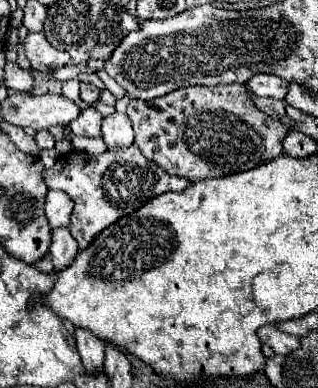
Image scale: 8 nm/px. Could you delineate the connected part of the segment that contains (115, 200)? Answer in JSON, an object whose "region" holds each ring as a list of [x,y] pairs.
{"region":[[[135,145],[123,149],[107,149],[101,155],[71,151],[67,155],[61,155],[51,169],[45,169],[43,177],[49,189],[61,189],[75,201],[71,215],[71,235],[77,239],[81,249],[87,247],[99,231],[103,231],[123,215],[143,207],[153,197],[167,191],[183,191],[189,185],[187,179],[167,175],[159,165],[147,161]]]}

